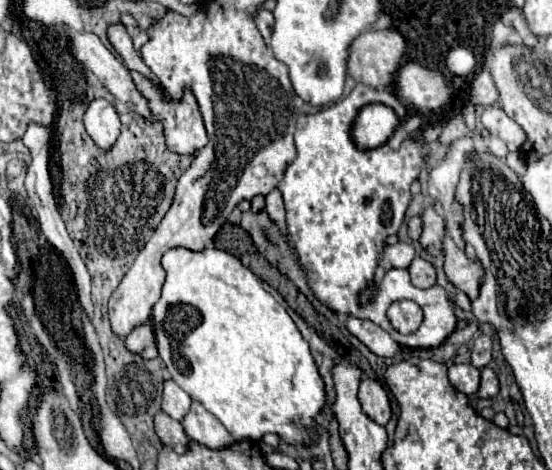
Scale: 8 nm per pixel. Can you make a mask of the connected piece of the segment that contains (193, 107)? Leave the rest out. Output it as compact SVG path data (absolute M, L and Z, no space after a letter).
M130 72L138 92L142 92L142 96L146 96L148 104L150 104L150 110L154 112L154 116L158 116L158 124L162 126L164 130L164 136L166 136L166 146L176 152L176 154L194 154L196 150L200 150L202 146L206 146L208 142L208 136L206 136L206 128L204 128L204 122L202 122L202 116L200 116L200 110L198 110L198 104L192 96L190 90L184 92L182 100L164 100L158 92L158 88L148 80L144 78L142 74L138 72Z

